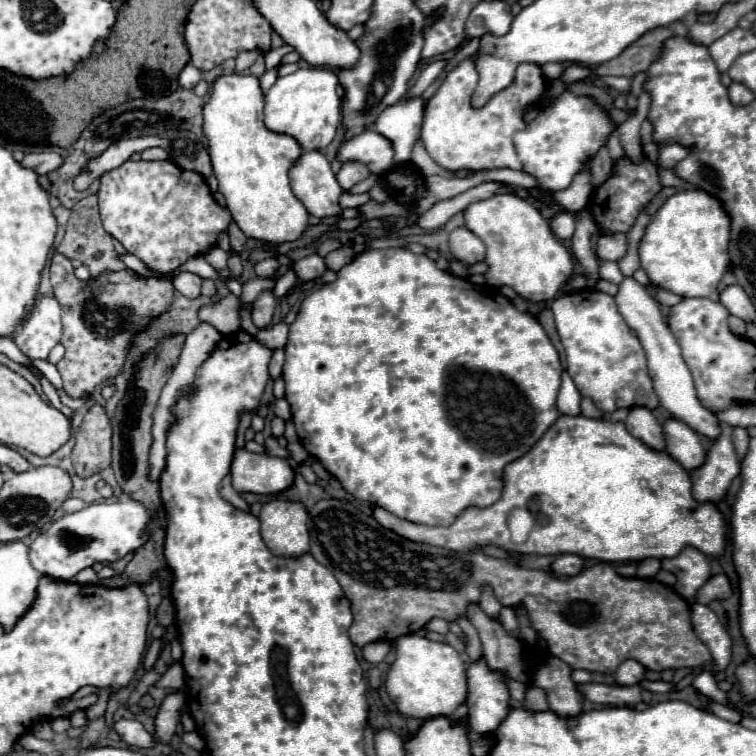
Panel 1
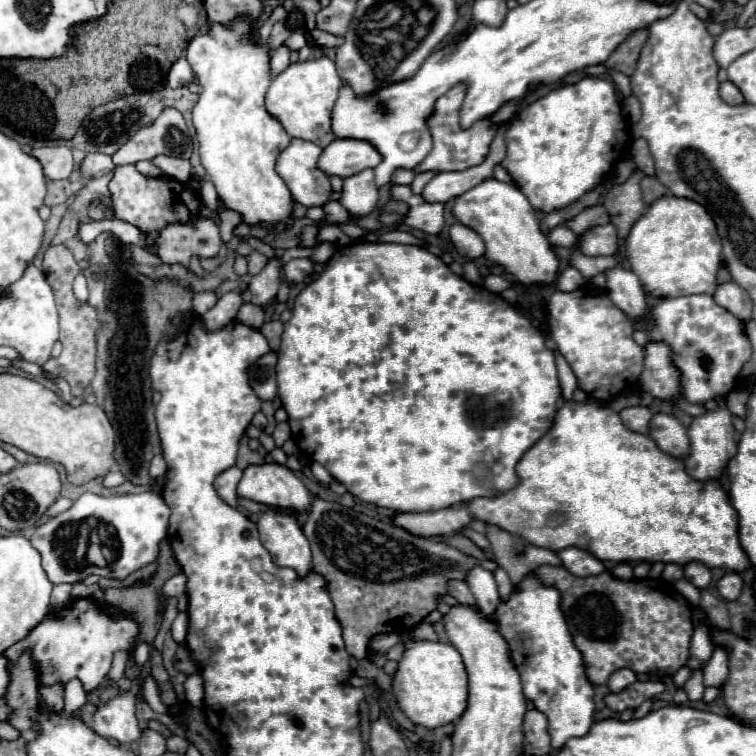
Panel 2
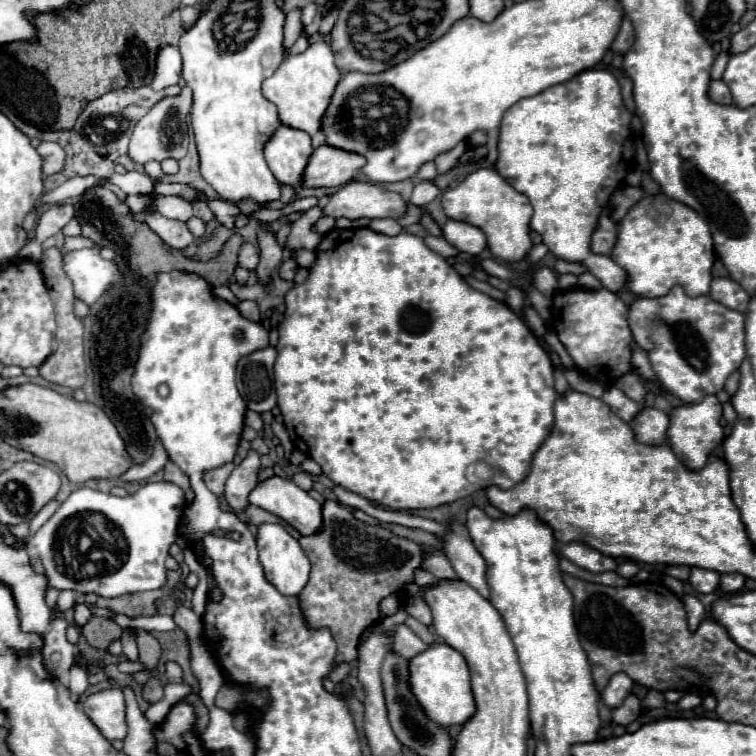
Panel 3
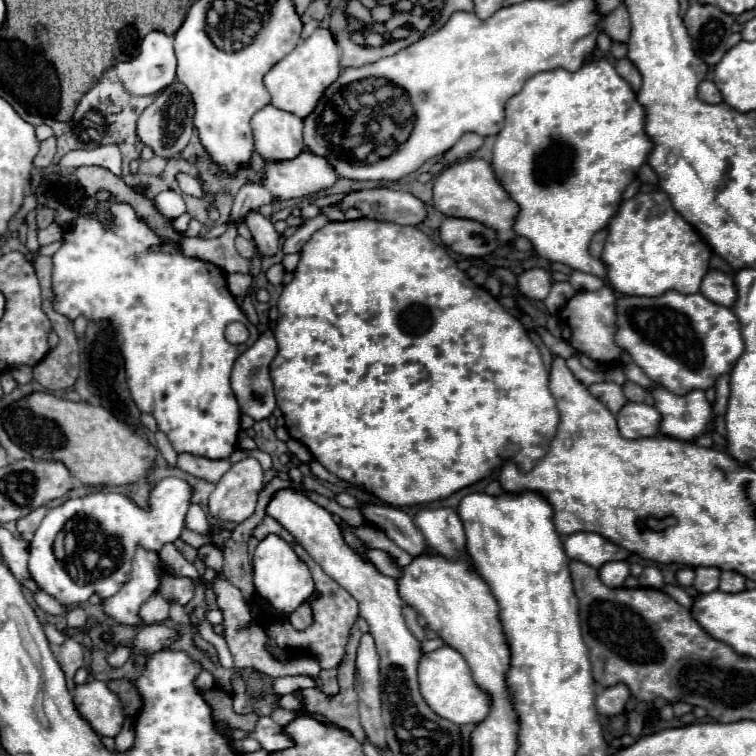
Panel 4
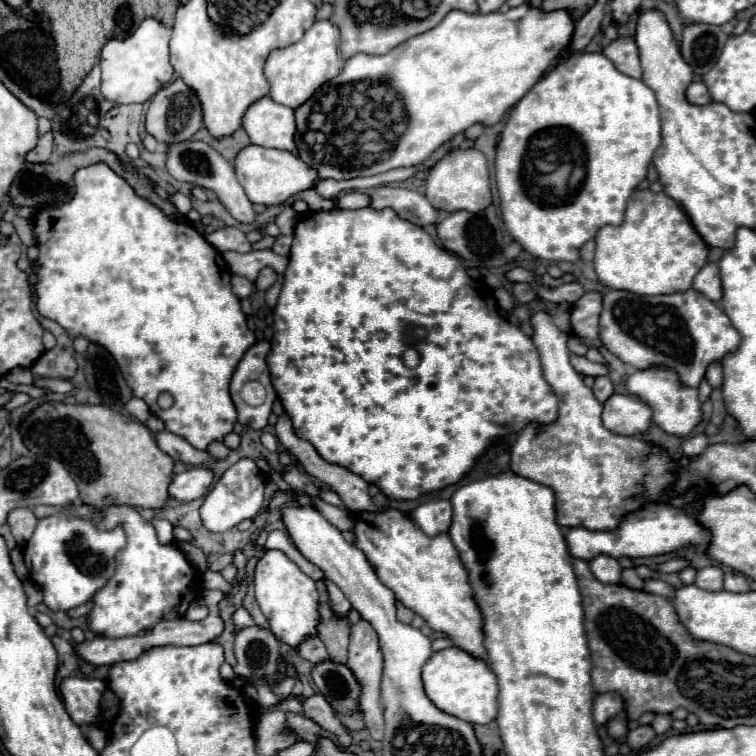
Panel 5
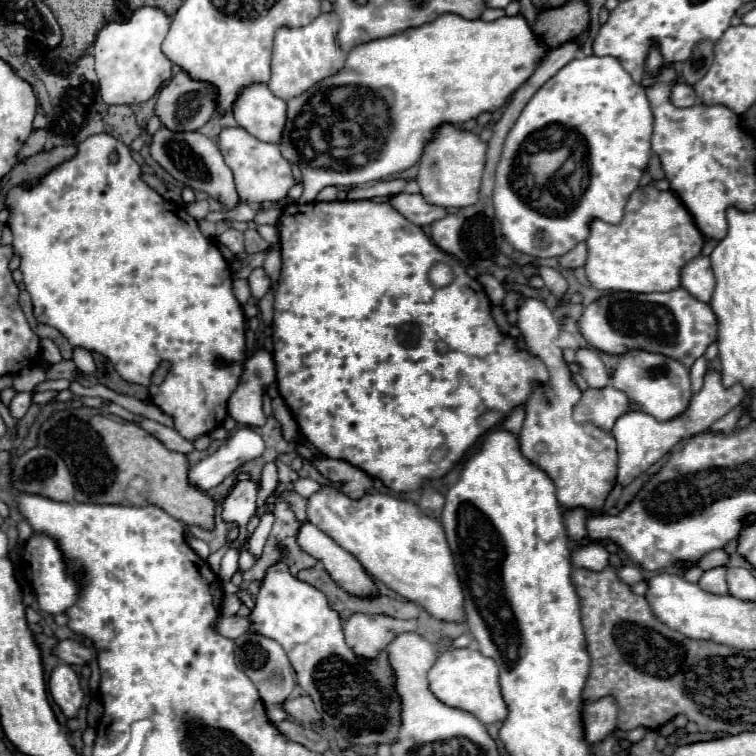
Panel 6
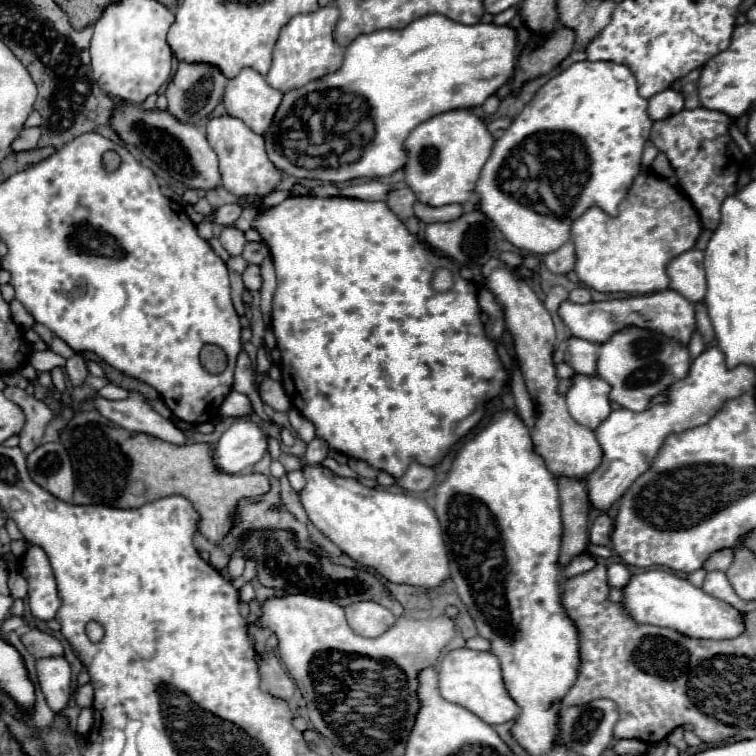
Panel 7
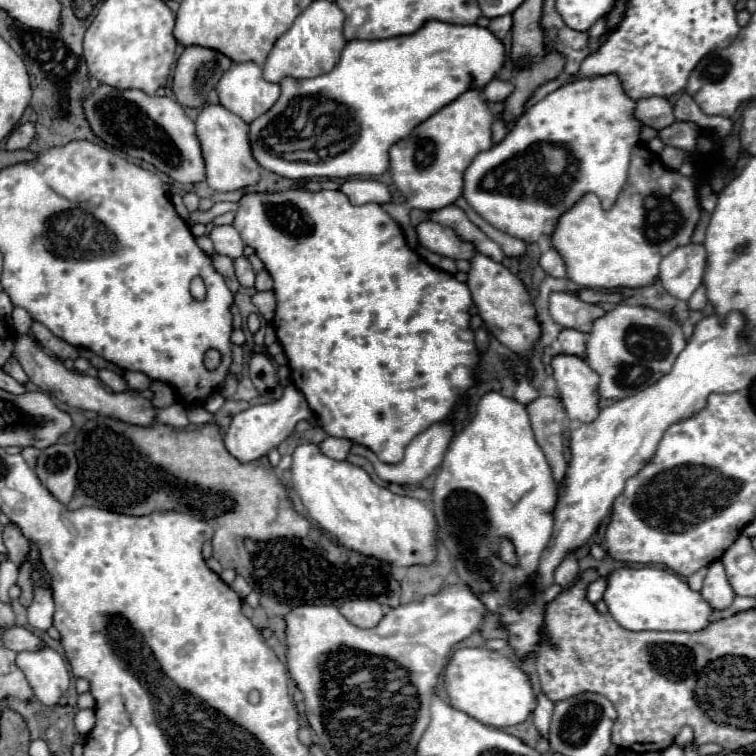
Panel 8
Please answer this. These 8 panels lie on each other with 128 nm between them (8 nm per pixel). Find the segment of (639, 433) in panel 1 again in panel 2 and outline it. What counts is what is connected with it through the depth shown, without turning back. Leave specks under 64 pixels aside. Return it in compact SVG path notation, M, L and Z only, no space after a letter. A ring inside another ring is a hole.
M632 406L632 408L624 408L620 412L620 418L624 420L624 424L640 434L648 434L648 424L652 420L652 412L646 406Z

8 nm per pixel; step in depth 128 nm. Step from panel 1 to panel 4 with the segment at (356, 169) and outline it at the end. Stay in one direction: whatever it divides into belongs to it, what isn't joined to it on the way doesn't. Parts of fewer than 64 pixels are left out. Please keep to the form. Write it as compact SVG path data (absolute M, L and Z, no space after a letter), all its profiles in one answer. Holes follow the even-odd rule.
M390 188L356 190L356 192L346 194L336 206L342 212L356 208L366 218L394 222L394 224L416 226L426 218L424 202L414 198L410 192L390 190ZM318 214L316 218L306 220L306 222L284 242L284 252L286 252L286 254L292 254L292 252L302 250L302 246L310 240L310 236L312 236L316 230L320 230L322 226L326 226L328 222L330 222L330 218L328 218L326 214Z

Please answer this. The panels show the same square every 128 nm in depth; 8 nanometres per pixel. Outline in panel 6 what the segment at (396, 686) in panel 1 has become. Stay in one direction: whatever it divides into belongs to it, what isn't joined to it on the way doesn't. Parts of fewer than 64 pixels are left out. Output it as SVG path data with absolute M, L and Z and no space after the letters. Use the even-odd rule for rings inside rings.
M450 648L438 656L434 666L428 670L430 692L444 702L446 706L460 708L464 712L474 714L482 724L502 722L508 714L506 704L500 696L498 686L498 668L492 658L482 656L478 650L470 648Z

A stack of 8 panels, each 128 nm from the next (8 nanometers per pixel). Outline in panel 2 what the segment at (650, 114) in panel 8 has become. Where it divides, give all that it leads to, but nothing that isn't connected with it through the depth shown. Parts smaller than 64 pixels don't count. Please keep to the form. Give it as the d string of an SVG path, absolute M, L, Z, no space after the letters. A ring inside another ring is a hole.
M722 82L720 84L720 96L722 96L722 100L726 104L744 104L746 102L740 88L736 84L732 84L732 82Z

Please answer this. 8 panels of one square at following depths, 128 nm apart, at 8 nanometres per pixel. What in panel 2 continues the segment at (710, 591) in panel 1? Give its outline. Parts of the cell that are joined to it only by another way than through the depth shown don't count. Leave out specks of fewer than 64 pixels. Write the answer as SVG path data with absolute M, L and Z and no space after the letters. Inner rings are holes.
M730 572L726 574L720 582L718 582L718 592L722 598L726 600L736 600L740 596L740 590L742 590L742 578L740 574L736 572ZM678 580L678 582L674 582L674 588L692 604L692 606L698 606L698 602L700 602L700 590L696 588L696 586L692 586L692 584L688 584L688 580Z

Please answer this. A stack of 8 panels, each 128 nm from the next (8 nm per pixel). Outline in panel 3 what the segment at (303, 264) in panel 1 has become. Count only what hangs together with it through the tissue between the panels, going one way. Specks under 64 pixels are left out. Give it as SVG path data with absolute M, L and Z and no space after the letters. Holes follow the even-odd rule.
M288 258L288 260L284 260L282 264L280 264L280 278L284 278L284 280L294 280L294 276L296 276L296 270L298 270L298 262L294 260L294 258Z

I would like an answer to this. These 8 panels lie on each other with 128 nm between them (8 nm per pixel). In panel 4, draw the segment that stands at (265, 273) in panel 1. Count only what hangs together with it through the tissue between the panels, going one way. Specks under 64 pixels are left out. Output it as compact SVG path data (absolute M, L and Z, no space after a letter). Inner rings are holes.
M236 236L236 250L242 258L252 260L254 254L256 254L256 244L254 244L254 240L246 240L242 236Z

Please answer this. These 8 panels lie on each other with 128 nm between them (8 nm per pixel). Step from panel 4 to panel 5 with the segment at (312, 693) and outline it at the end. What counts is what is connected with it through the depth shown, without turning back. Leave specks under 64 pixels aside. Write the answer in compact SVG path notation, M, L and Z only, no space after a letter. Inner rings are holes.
M316 582L316 584L318 584L318 594L320 594L320 606L318 606L320 624L316 628L318 636L328 644L328 654L332 662L346 664L350 626L360 620L360 614L356 610L350 610L344 620L338 620L328 606L328 594L326 594L324 582Z

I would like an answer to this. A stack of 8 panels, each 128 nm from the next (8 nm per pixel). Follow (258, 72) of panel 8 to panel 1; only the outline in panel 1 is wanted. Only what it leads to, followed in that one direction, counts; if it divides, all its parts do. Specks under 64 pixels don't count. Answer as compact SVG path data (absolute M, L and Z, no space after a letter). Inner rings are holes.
M312 150L300 156L290 170L290 184L296 198L312 216L326 218L342 214L338 204L342 188L336 182L328 160L320 152Z

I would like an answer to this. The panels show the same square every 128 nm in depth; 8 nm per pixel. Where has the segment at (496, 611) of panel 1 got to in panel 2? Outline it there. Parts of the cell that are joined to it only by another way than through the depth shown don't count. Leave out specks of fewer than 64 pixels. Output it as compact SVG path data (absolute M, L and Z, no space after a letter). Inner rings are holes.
M476 566L470 574L468 574L468 580L466 580L468 588L472 590L474 598L476 598L476 604L480 606L480 610L486 614L486 616L492 616L500 604L500 596L498 596L498 588L496 588L496 580L494 580L494 574Z

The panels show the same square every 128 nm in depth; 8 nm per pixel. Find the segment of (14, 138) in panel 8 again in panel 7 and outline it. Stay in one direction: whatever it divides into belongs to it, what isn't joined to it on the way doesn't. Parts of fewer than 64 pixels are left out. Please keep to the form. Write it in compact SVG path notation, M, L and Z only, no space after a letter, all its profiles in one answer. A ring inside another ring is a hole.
M24 128L20 136L12 142L14 152L24 152L24 150L34 150L40 140L40 128Z

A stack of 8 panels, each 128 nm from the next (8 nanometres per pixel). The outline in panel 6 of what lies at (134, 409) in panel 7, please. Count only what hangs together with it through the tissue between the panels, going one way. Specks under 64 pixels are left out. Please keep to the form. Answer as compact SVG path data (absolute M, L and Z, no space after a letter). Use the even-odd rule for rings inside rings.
M144 418L144 420L140 422L140 426L142 426L148 434L156 436L168 450L182 452L182 454L190 454L190 452L194 452L194 444L192 444L190 440L182 438L174 428L162 426L162 424L158 424L158 422L154 422L154 420L148 420L148 418Z

